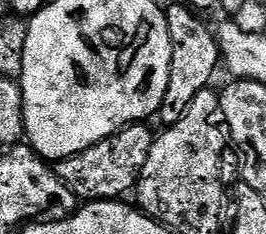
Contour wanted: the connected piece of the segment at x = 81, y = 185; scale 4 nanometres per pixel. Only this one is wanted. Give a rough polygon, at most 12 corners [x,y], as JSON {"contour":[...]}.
{"contour":[[132,125],[54,169],[80,201],[136,190],[153,131]]}

